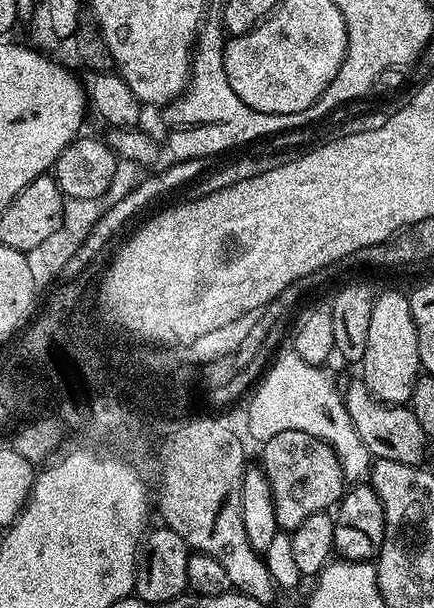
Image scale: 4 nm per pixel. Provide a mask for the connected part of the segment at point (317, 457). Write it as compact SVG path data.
M283 430L274 436L270 436L262 444L264 450L260 454L260 466L264 469L263 481L270 488L272 503L276 509L276 525L281 531L291 532L315 514L322 514L331 511L333 507L343 498L346 489L346 479L338 456L325 442L314 436L306 436L306 432L297 430Z

